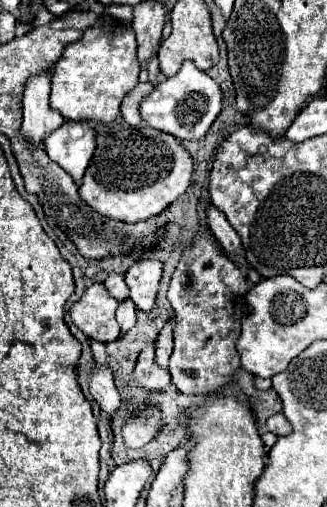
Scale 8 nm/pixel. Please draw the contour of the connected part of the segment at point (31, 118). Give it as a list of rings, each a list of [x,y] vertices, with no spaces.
[[[48,73],[36,75],[26,83],[24,91],[24,121],[22,121],[22,135],[34,143],[36,147],[44,147],[46,135],[56,131],[64,125],[62,115],[58,111],[52,111],[48,105],[50,95],[50,77]]]

